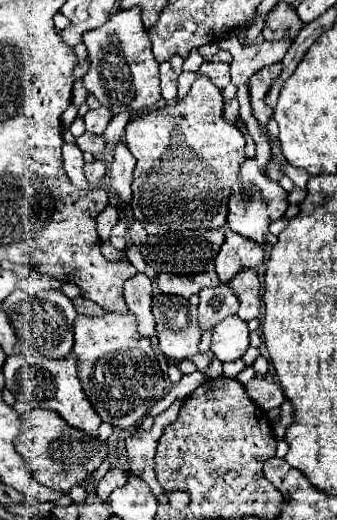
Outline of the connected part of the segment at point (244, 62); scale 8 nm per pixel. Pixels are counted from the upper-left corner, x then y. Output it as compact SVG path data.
M233 32L233 34L227 34L227 38L219 40L219 46L233 56L231 82L235 86L239 86L239 84L247 82L263 66L281 62L281 58L285 56L287 48L291 46L291 40L289 38L281 38L281 40L273 40L273 42L243 46L243 44L239 44L237 34Z

